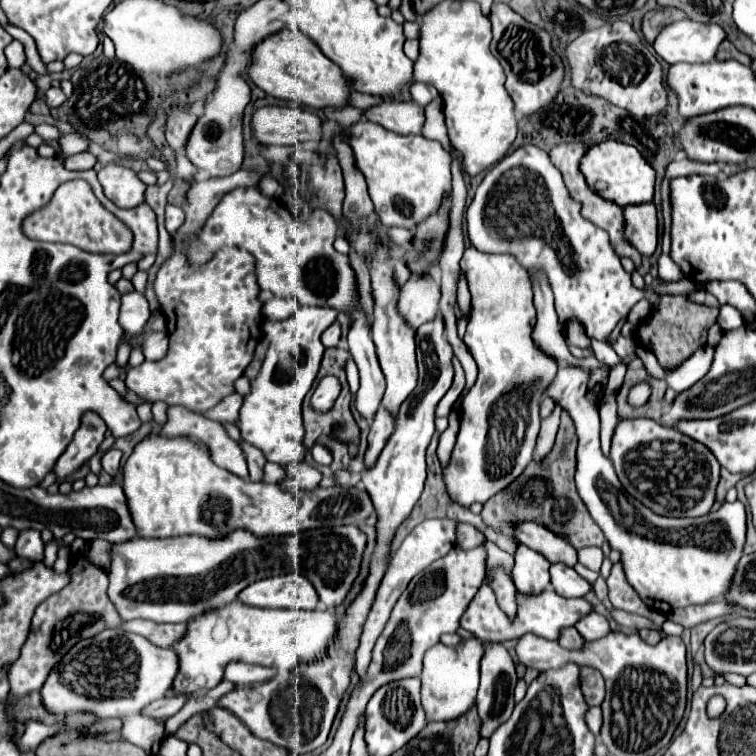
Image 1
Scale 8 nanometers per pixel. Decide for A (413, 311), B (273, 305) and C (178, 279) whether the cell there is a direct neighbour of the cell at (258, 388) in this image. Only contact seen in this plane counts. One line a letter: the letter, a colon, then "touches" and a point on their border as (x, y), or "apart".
A: apart
B: touches (282, 319)
C: touches (262, 329)

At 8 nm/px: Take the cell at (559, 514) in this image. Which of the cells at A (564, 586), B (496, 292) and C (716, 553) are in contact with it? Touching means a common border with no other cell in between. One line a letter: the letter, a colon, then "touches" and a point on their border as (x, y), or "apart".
A: apart
B: touches (510, 483)
C: touches (575, 474)

